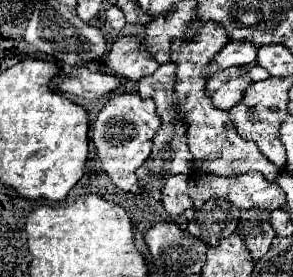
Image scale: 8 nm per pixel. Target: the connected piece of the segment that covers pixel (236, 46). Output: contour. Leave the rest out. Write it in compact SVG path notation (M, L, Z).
M232 40L224 46L224 50L218 54L218 58L214 58L214 66L210 66L210 70L206 70L206 72L212 74L212 72L230 68L230 66L252 64L256 60L256 54L258 54L258 46L254 46L250 40Z

